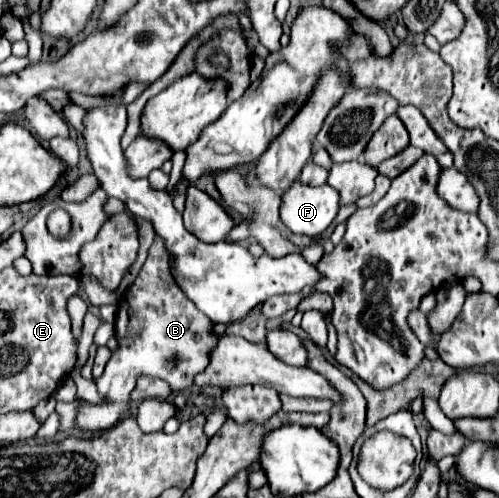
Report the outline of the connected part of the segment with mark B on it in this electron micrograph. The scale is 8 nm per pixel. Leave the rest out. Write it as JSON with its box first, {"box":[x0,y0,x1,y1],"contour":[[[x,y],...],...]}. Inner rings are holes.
{"box":[74,236,218,432],"contour":[[[156,236],[148,260],[124,300],[130,306],[128,326],[118,328],[118,350],[112,354],[102,378],[96,380],[98,394],[104,398],[104,402],[90,404],[80,400],[76,410],[74,428],[82,432],[102,432],[128,414],[130,394],[140,374],[162,378],[172,386],[172,390],[178,392],[190,388],[194,376],[204,370],[208,354],[218,340],[214,336],[214,322],[206,318],[206,314],[202,314],[176,284],[170,268],[170,252],[160,236]]]}

